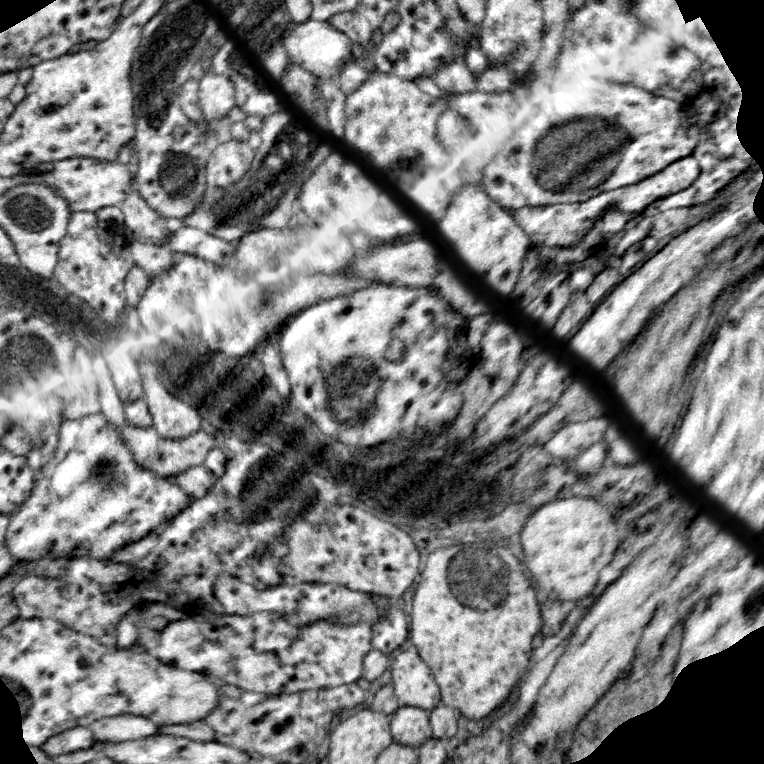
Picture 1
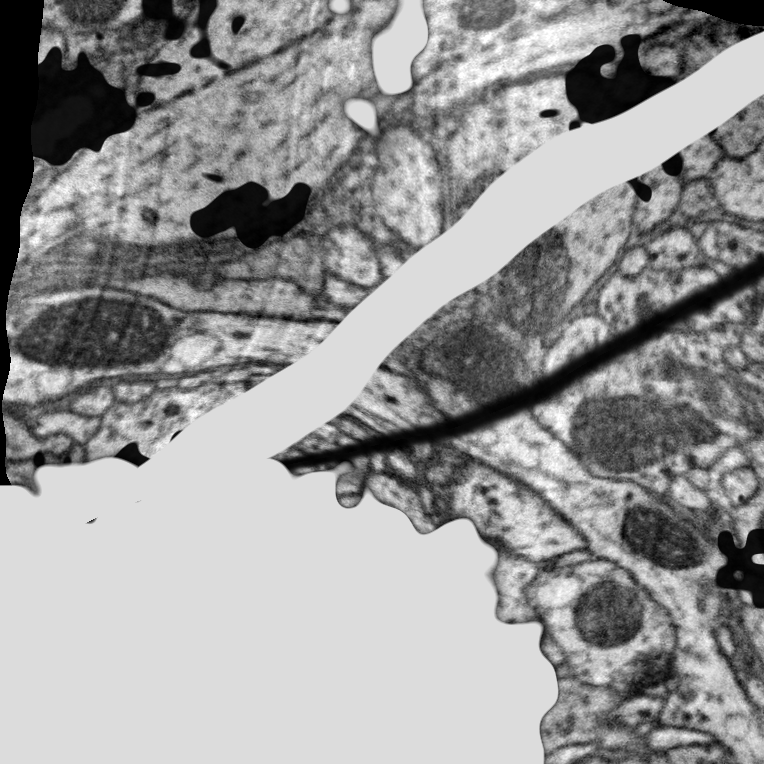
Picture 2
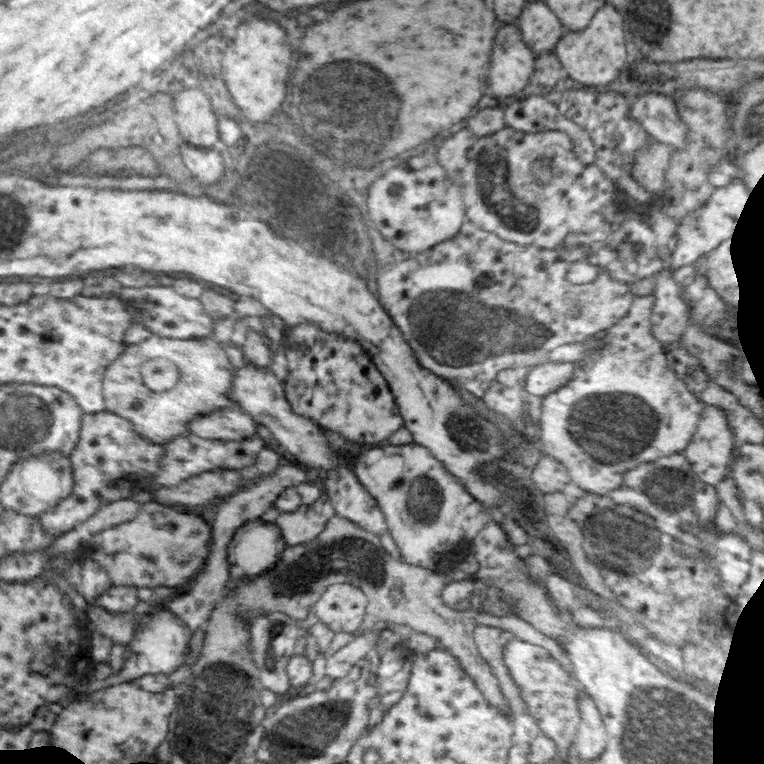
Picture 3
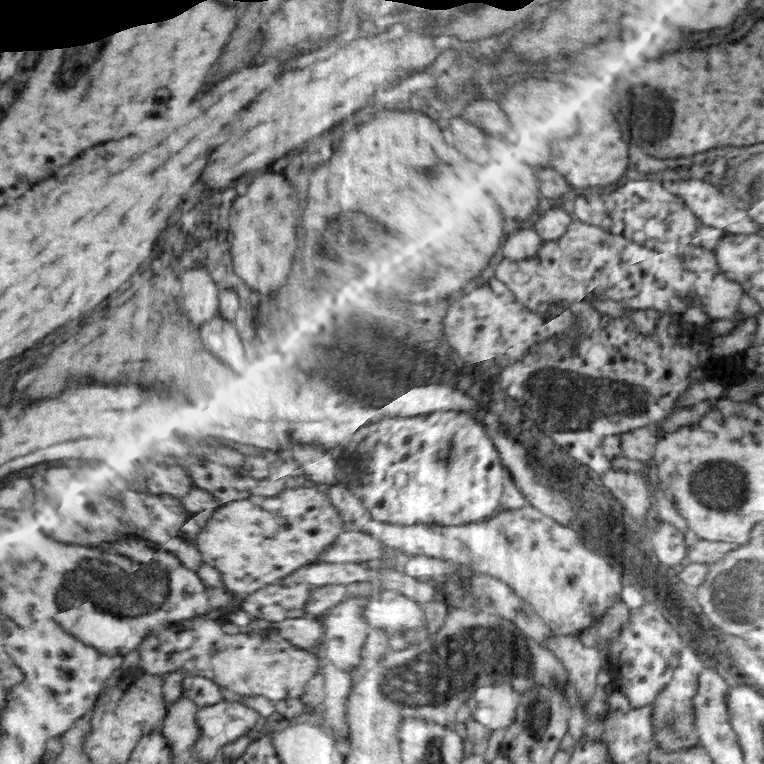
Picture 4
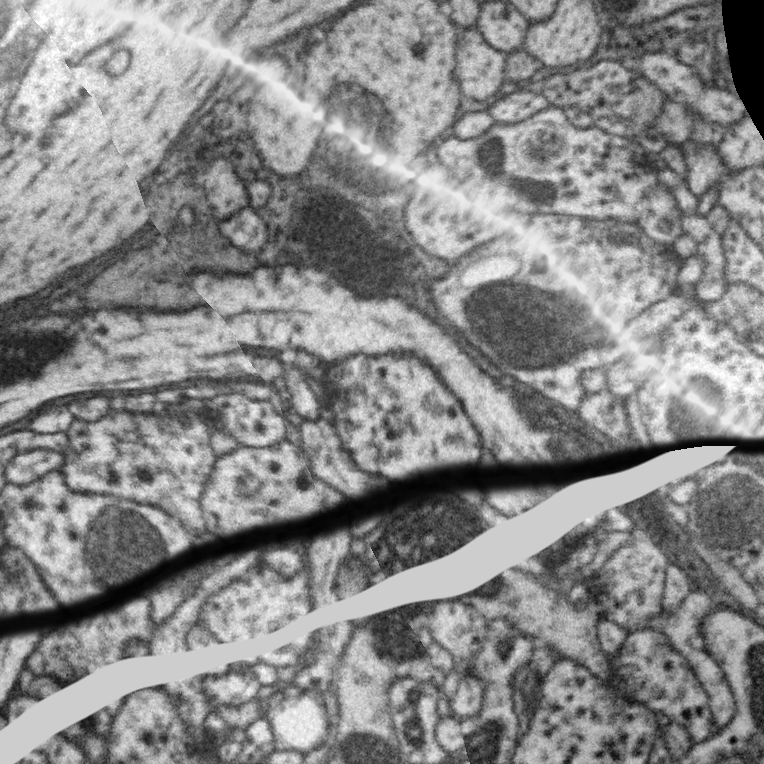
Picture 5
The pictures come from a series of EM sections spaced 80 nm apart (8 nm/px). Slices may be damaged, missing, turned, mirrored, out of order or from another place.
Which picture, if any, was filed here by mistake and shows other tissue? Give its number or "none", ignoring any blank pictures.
none

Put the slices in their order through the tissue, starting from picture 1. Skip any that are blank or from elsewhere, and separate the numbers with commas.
1, 4, 5, 3, 2

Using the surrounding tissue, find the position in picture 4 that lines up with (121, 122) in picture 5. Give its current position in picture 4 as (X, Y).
(117, 215)

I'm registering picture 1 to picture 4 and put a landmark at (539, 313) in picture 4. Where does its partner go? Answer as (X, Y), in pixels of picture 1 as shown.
(346, 584)

